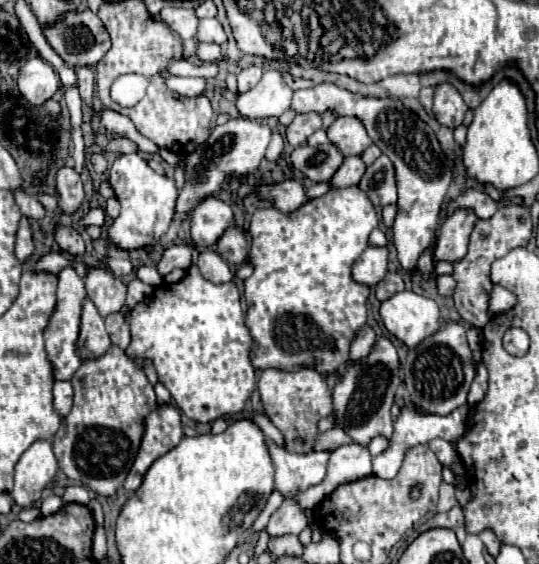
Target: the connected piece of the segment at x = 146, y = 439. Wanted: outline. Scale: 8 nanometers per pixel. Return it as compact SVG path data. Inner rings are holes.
M156 405L144 419L144 435L140 443L140 451L132 463L132 469L124 481L128 491L136 491L142 483L148 467L170 449L174 449L184 439L184 423L174 405Z

